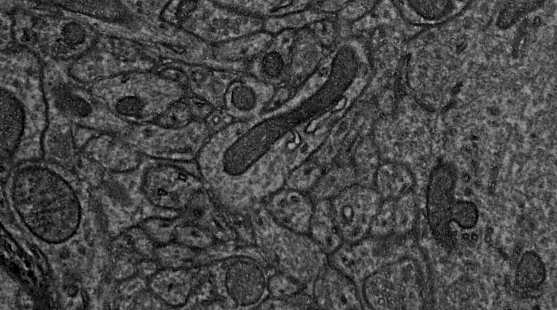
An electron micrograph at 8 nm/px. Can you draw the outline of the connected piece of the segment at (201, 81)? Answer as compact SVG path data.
M164 61L155 68L160 73L167 67L181 70L188 78L188 92L207 101L213 108L225 107L225 93L240 74L214 70L201 65L189 65L181 61Z

